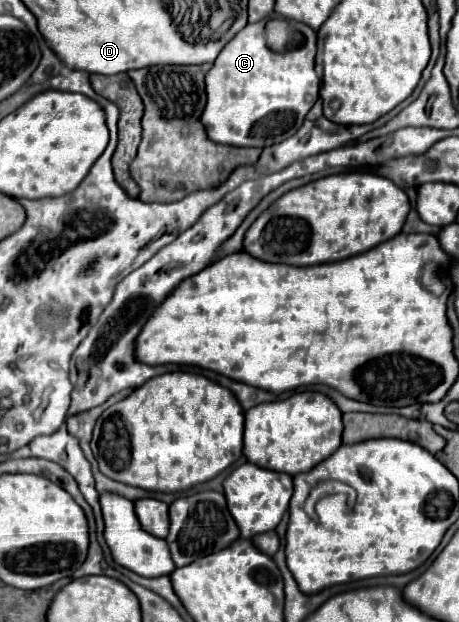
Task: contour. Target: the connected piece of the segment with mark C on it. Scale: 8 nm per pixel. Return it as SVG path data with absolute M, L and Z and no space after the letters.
M264 20L256 24L246 24L218 54L212 70L206 74L206 106L200 116L200 122L210 136L210 140L218 144L230 146L272 146L278 144L298 132L306 114L318 100L320 78L314 72L314 56L316 56L316 32L302 22L290 22L290 42L288 50L274 52L266 44Z

